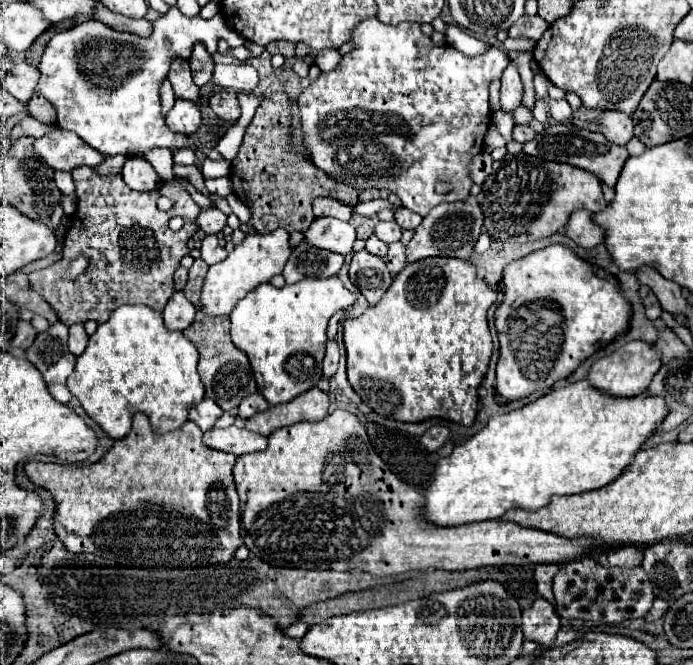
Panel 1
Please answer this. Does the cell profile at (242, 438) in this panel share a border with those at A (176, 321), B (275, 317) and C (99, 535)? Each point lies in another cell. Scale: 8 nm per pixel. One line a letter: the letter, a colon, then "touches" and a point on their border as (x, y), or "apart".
A: apart
B: apart
C: touches (216, 448)

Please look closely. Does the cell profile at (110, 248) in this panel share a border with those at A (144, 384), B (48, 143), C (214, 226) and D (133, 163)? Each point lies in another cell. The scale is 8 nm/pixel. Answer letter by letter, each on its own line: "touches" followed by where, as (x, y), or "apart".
A: touches (130, 304)
B: touches (82, 166)
C: touches (196, 218)
D: touches (135, 189)

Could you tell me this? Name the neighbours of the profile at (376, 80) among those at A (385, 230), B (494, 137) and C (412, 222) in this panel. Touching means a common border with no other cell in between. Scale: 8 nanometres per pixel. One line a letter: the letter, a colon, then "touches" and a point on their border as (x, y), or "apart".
A: apart
B: touches (484, 136)
C: touches (412, 210)

